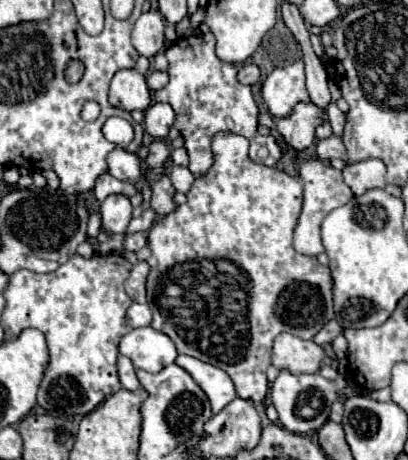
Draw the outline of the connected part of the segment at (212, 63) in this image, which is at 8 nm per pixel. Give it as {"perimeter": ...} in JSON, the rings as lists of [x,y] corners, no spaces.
{"perimeter":[[[195,33],[181,37],[167,51],[165,57],[169,61],[169,83],[155,91],[155,101],[169,103],[175,115],[175,127],[185,139],[185,149],[189,153],[189,171],[199,177],[209,171],[213,165],[211,153],[211,137],[219,131],[241,133],[249,139],[249,155],[255,163],[263,163],[267,167],[275,167],[281,161],[283,149],[279,141],[269,135],[263,137],[257,133],[259,127],[259,109],[253,101],[251,87],[241,85],[237,81],[237,65],[225,63],[215,55],[215,37],[213,33]]]}

